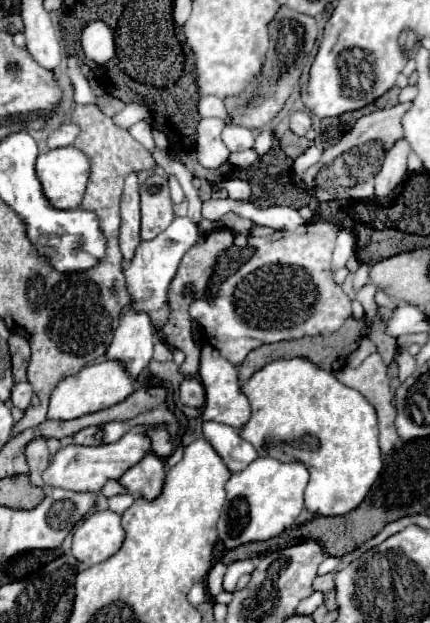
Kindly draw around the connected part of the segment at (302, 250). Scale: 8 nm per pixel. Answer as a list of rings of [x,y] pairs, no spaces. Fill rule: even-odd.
[[[311,221],[297,227],[295,231],[279,231],[271,237],[249,237],[249,245],[255,247],[253,257],[235,275],[231,275],[217,287],[213,301],[209,301],[211,291],[207,291],[189,307],[191,317],[205,329],[207,343],[219,349],[227,361],[239,365],[245,355],[257,345],[297,339],[305,335],[329,335],[337,331],[351,315],[351,299],[343,293],[343,287],[335,283],[335,271],[331,269],[335,239],[337,227],[327,221]]]

